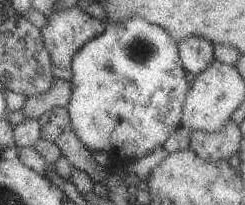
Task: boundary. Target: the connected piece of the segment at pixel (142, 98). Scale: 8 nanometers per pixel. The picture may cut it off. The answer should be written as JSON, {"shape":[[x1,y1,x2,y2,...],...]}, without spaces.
{"shape":[[138,17,130,19,125,23,107,25,103,34,81,46,72,60,72,93,67,111,74,136,89,152,105,152,107,155,115,154,115,158,119,158,119,160,131,160,131,158,139,160,151,155,163,147,169,136,181,126,182,107,185,103,187,92,190,90,185,72,179,59,178,44,173,41,173,38,169,37,168,33,165,33,165,30,159,30,159,26,151,25]]}

